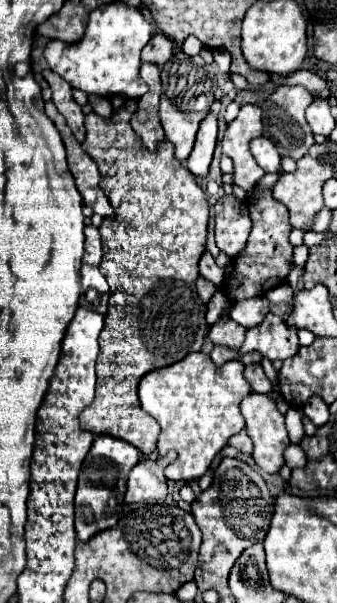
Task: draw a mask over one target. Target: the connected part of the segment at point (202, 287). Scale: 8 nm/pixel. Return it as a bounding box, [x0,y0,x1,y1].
[197,190,293,318]

